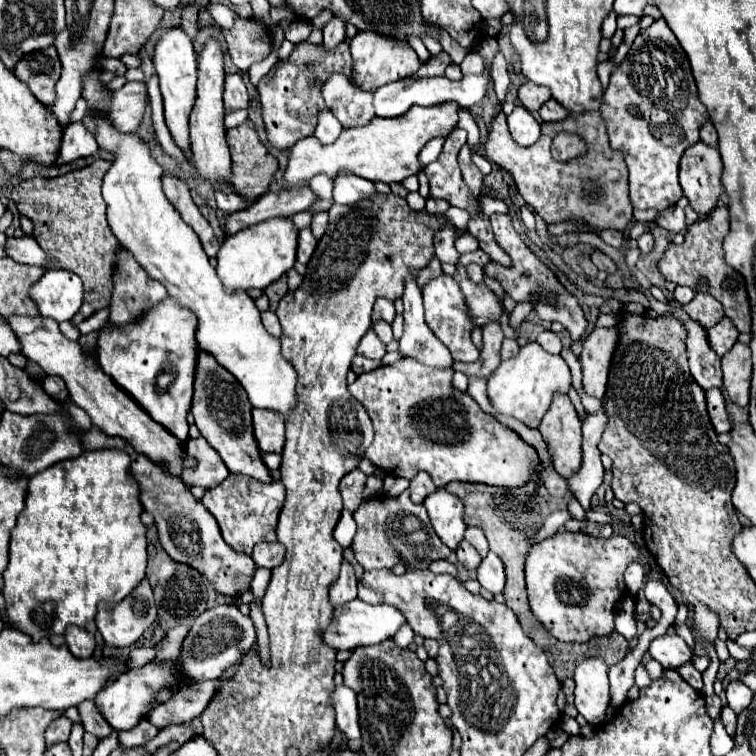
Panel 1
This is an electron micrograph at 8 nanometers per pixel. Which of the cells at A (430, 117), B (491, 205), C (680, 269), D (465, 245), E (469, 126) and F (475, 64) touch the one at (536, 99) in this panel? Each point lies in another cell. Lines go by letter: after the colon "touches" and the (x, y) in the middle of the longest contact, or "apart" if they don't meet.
A: apart
B: apart
C: apart
D: apart
E: apart
F: apart

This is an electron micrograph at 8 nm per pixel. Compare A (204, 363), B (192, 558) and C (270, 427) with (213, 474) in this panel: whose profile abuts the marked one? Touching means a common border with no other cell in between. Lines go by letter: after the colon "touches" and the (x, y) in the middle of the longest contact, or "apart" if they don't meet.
A: touches (217, 453)
B: touches (184, 483)
C: apart

